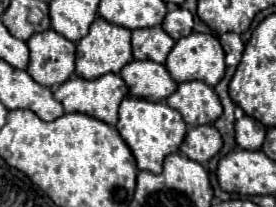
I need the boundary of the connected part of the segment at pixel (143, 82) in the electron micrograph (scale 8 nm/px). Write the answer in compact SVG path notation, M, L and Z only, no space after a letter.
M134 59L120 71L120 77L134 97L148 101L166 101L178 89L178 83L170 77L166 67L154 61Z

